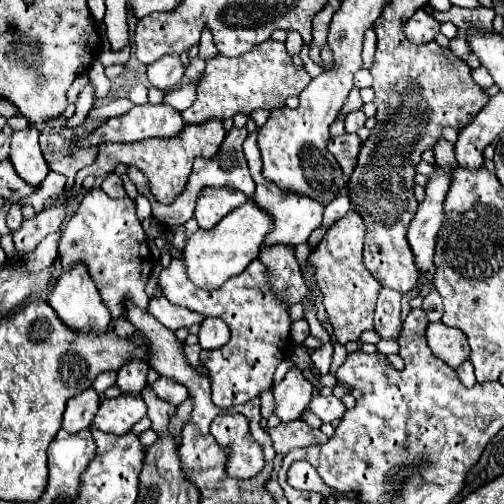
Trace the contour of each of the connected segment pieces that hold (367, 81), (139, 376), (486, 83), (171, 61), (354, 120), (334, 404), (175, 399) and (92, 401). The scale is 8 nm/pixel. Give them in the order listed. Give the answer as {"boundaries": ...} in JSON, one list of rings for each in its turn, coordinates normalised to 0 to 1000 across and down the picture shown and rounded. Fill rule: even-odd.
{"boundaries":[[[[714,135],[714,139],[706,143],[706,151],[702,151],[702,171],[706,171],[710,179],[738,171],[738,151],[734,151],[734,139]]],[[[262,714],[254,722],[246,722],[234,734],[234,758],[230,766],[246,778],[246,782],[262,782],[262,778],[278,778],[290,766],[290,738],[294,738],[294,722]]],[[[944,135],[940,143],[937,143],[937,155],[940,155],[940,163],[952,171],[952,175],[972,175],[976,167],[980,167],[980,159],[976,159],[976,151],[968,147],[968,139],[964,135]]],[[[349,107],[321,111],[317,119],[294,131],[294,159],[306,175],[317,175],[317,179],[349,175],[361,151],[365,151],[365,131],[357,123],[357,111]]],[[[718,218],[694,222],[694,226],[683,234],[683,242],[687,242],[687,262],[706,262],[710,254],[722,250],[722,242],[726,242],[726,226],[722,226]]],[[[623,782],[619,798],[615,798],[615,813],[639,833],[639,837],[659,837],[659,833],[671,833],[683,825],[687,810],[679,802],[679,794],[671,794],[667,786],[635,786],[635,782]]],[[[317,746],[302,762],[302,774],[313,782],[313,790],[321,790],[321,794],[345,802],[345,806],[361,802],[373,790],[373,778],[369,778],[369,770],[361,762],[353,762],[353,758],[337,754],[337,750],[325,750],[325,746]]],[[[175,770],[163,782],[139,790],[131,802],[123,849],[139,861],[151,861],[167,849],[179,849],[183,829],[194,817],[194,802],[198,802],[198,790],[194,790],[194,778],[187,770]]]]}

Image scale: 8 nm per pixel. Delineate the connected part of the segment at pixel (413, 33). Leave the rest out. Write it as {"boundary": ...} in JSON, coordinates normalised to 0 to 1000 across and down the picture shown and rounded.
{"boundary":[[[829,20],[802,52],[798,52],[806,75],[821,87],[845,87],[865,75],[873,63],[873,44],[861,40],[845,20]]]}

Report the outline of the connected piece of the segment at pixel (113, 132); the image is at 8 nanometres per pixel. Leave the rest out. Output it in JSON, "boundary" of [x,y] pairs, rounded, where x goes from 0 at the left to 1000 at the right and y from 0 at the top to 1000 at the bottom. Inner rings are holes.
{"boundary":[[[286,206],[286,210],[266,210],[258,222],[218,234],[210,238],[194,258],[187,258],[187,266],[179,266],[175,274],[155,278],[155,290],[190,290],[214,278],[226,282],[270,282],[270,278],[290,278],[290,274],[345,274],[353,270],[353,262],[361,262],[361,254],[369,250],[369,242],[361,238],[361,226],[353,218],[345,218],[333,206]]]}

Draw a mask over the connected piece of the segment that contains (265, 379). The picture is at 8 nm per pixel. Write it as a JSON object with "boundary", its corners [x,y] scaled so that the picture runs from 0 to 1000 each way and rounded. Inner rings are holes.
{"boundary":[[[357,512],[341,516],[337,532],[321,536],[317,544],[317,571],[325,563],[325,587],[349,603],[377,615],[389,615],[405,627],[433,627],[440,631],[456,659],[456,683],[433,690],[433,694],[401,694],[397,718],[413,734],[413,746],[421,754],[421,798],[437,810],[456,810],[468,802],[484,802],[508,786],[516,786],[520,774],[532,774],[540,766],[540,746],[548,726],[571,706],[571,667],[575,667],[575,631],[571,611],[548,591],[540,571],[528,556],[528,532],[508,512],[492,524],[492,532],[448,556],[437,575],[405,579],[369,548],[365,520]]]}

